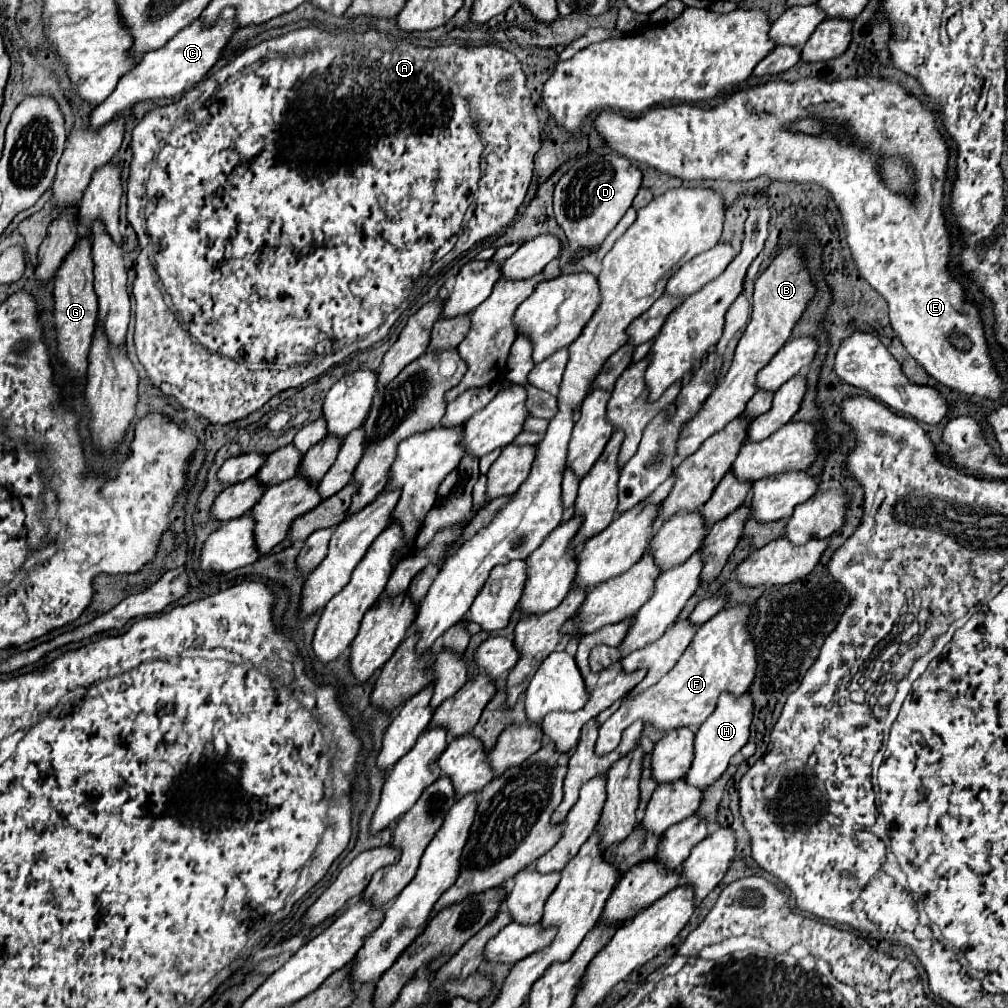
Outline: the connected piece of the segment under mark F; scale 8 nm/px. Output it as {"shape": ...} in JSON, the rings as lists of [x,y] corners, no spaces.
{"shape":[[[731,607],[721,609],[721,613],[703,623],[697,629],[689,649],[685,649],[685,655],[679,657],[677,665],[669,673],[665,673],[659,683],[649,687],[635,699],[625,701],[599,727],[595,755],[603,757],[611,753],[619,745],[621,733],[633,721],[649,723],[663,733],[669,733],[671,729],[679,727],[689,727],[691,731],[697,731],[699,725],[715,711],[721,693],[731,693],[733,697],[745,695],[753,683],[757,667],[755,645],[751,641],[749,631],[745,629],[745,619],[749,619],[749,607]]]}

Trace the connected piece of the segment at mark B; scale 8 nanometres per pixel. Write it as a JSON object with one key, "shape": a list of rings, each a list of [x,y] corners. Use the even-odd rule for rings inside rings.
{"shape":[[[789,247],[789,249],[781,251],[781,255],[777,255],[773,259],[773,263],[759,275],[759,279],[755,281],[751,321],[749,321],[743,337],[737,343],[733,363],[731,363],[729,371],[725,373],[725,377],[717,383],[715,391],[705,399],[705,405],[695,413],[693,419],[689,419],[681,427],[679,439],[677,439],[677,451],[675,451],[677,457],[685,459],[687,455],[691,455],[693,451],[697,451],[701,447],[701,443],[707,437],[725,429],[725,425],[729,425],[733,419],[737,419],[743,413],[745,403],[757,391],[755,389],[757,371],[765,363],[769,363],[771,357],[787,343],[791,329],[799,321],[799,317],[805,311],[813,293],[815,293],[815,287],[809,279],[809,273],[805,271],[805,267],[801,263],[801,255],[799,255],[797,247]]]}

